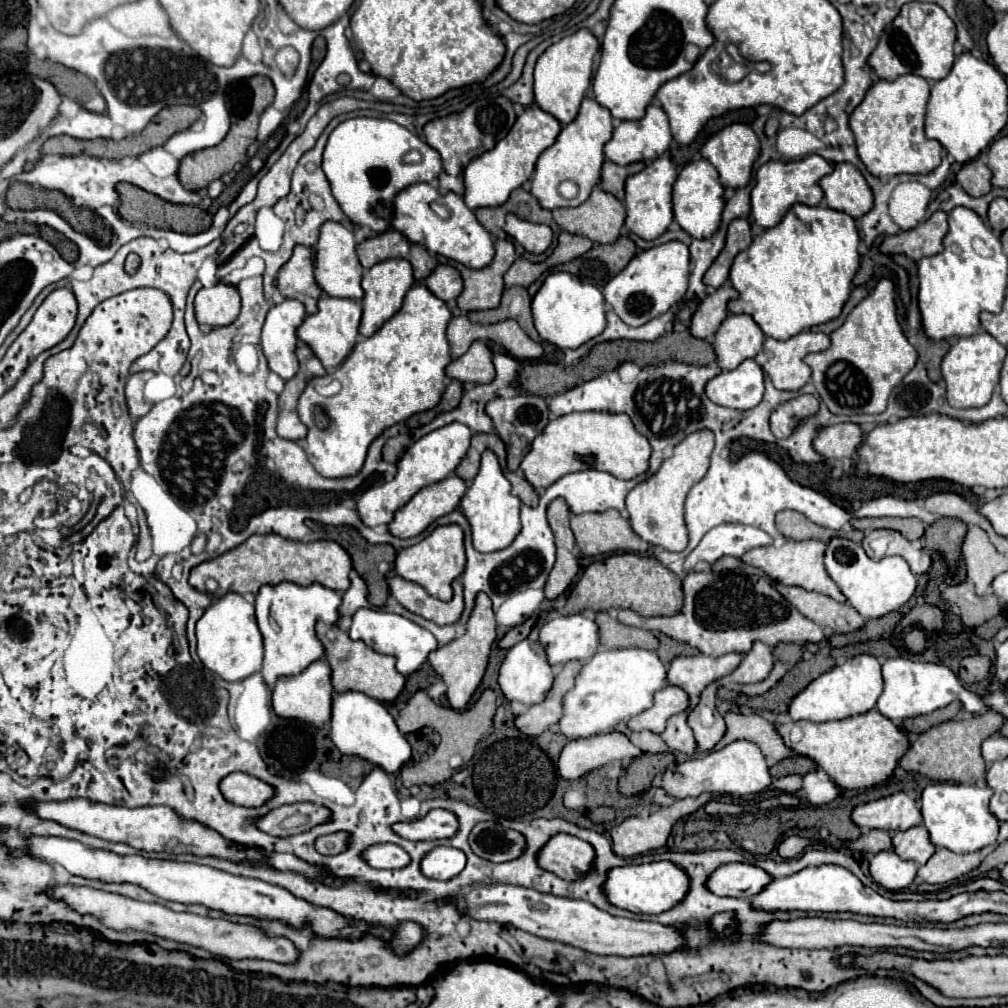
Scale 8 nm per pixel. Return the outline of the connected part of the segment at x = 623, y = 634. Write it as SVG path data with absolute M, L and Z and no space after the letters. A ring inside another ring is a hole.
M598 612L596 622L600 628L600 644L606 650L612 648L644 648L644 650L656 650L658 638L650 630L632 628L620 624L616 618L608 616L608 612Z

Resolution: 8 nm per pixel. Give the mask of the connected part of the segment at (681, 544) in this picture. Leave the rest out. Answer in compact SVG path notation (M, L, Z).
M700 430L686 436L674 448L674 454L662 462L660 470L646 482L638 484L626 496L630 526L642 540L646 540L648 544L662 546L664 550L670 552L682 552L688 546L688 530L684 524L684 500L690 488L706 476L712 448L714 448L714 434L708 430Z

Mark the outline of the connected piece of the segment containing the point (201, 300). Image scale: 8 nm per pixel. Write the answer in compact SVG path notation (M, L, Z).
M216 282L210 288L200 288L194 300L196 318L202 326L226 326L240 312L240 294L234 284Z

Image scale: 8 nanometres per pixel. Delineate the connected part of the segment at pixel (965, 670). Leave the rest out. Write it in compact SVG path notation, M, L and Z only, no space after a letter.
M964 658L960 662L960 680L966 684L974 684L974 682L984 682L990 674L992 662L990 658Z

